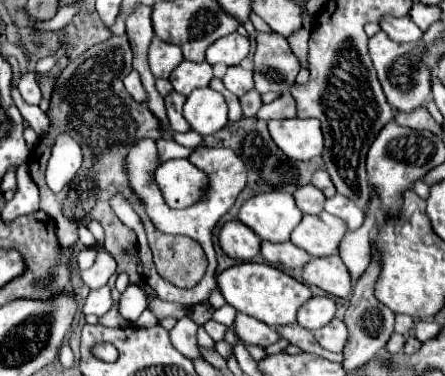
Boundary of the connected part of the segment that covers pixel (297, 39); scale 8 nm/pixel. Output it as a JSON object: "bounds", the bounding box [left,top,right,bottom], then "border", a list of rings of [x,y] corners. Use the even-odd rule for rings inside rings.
{"bounds":[287,28,311,69],"border":[[[301,28],[299,31],[293,33],[291,37],[287,38],[289,46],[293,53],[298,58],[301,65],[308,69],[307,54],[308,54],[308,40],[311,31],[306,28]]]}

